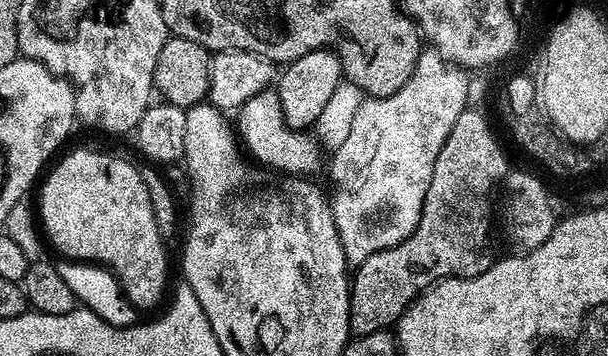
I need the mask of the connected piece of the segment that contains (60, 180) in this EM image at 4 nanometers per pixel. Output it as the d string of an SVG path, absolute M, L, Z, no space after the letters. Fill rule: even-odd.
M74 151L56 163L49 168L50 176L48 171L41 180L42 196L36 202L40 227L49 246L51 243L59 251L58 255L67 260L85 261L107 268L118 280L126 298L138 309L156 306L166 291L167 244L160 229L156 229L152 201L148 197L141 170L118 155L105 155L102 151Z

